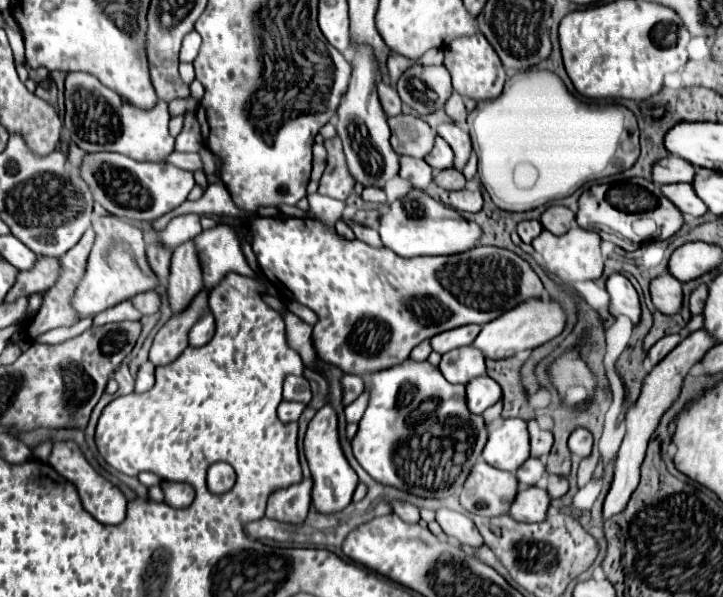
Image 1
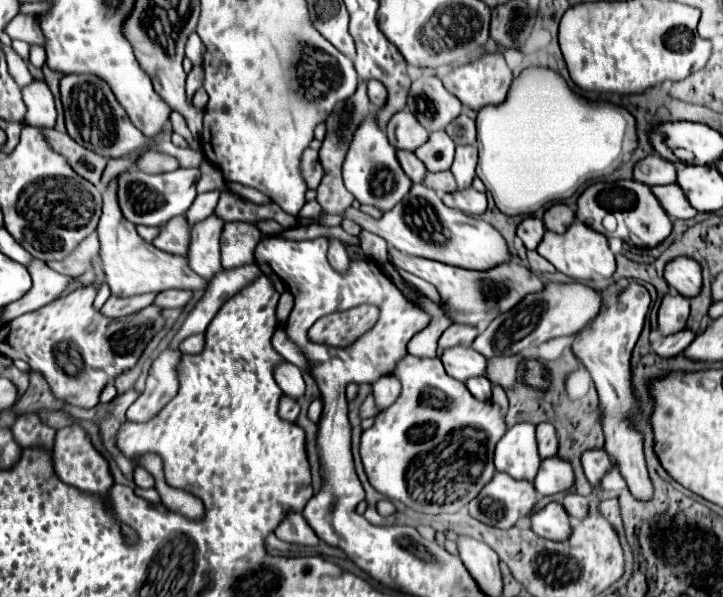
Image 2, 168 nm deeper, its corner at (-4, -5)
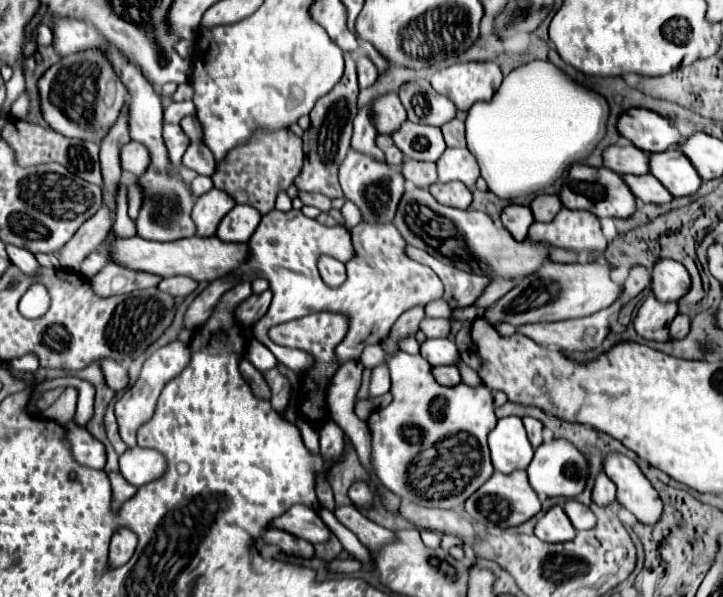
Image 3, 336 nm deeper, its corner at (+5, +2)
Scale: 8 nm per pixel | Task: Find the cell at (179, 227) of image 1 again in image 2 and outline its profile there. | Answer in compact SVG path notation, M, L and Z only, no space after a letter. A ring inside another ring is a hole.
M212 190L212 192L198 194L196 200L194 200L194 204L192 204L192 206L188 208L188 212L186 212L188 224L194 226L194 224L198 224L200 220L206 220L206 218L214 212L214 208L216 208L216 204L218 204L218 196L220 196L220 190Z

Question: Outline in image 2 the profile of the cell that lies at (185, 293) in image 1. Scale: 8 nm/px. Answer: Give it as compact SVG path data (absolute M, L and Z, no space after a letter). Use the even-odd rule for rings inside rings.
M214 214L206 220L192 226L190 248L188 248L188 266L194 274L210 282L214 274L222 270L220 266L220 230L224 222Z

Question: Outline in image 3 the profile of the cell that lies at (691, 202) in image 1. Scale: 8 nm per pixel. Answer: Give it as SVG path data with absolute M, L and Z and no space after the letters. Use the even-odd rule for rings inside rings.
M649 173L647 175L621 175L625 183L629 183L629 191L641 199L643 203L669 203L673 195Z

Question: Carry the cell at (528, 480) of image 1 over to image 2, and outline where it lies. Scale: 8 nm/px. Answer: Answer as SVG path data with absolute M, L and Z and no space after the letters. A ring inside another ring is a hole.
M558 456L542 460L540 470L532 484L542 496L552 496L552 494L568 490L574 484L574 472L572 472L570 462Z

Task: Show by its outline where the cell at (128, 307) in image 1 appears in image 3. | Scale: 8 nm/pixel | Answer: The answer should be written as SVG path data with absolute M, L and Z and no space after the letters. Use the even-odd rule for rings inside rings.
M109 261L93 279L91 285L97 295L111 297L111 295L123 295L131 293L135 289L147 289L155 287L161 281L161 277L153 273L137 273L131 269L125 269L123 265L117 265L115 261Z

